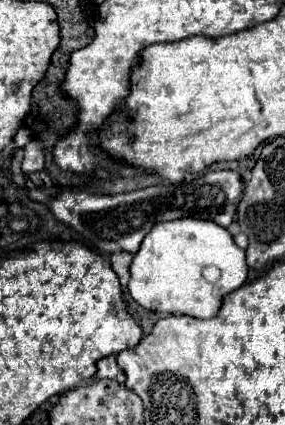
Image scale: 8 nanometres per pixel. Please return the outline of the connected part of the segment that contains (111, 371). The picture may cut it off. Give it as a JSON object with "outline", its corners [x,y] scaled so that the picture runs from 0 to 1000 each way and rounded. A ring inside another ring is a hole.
{"outline":[[[375,838],[375,842],[361,842],[361,847],[340,852],[340,889],[404,889],[425,904],[439,899],[432,871],[418,866],[411,847],[389,842],[389,838]]]}

